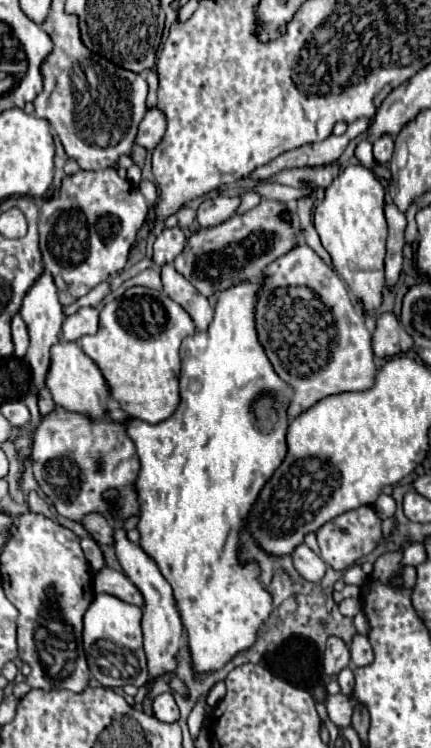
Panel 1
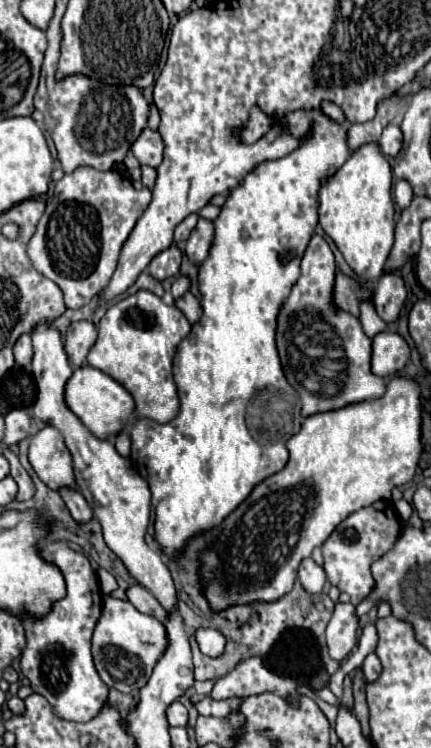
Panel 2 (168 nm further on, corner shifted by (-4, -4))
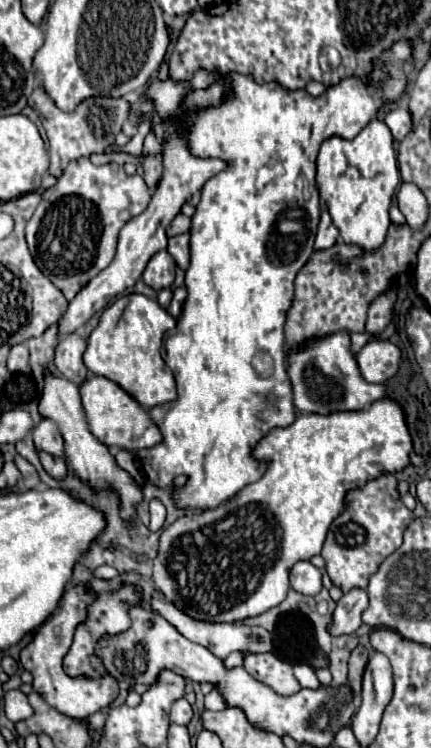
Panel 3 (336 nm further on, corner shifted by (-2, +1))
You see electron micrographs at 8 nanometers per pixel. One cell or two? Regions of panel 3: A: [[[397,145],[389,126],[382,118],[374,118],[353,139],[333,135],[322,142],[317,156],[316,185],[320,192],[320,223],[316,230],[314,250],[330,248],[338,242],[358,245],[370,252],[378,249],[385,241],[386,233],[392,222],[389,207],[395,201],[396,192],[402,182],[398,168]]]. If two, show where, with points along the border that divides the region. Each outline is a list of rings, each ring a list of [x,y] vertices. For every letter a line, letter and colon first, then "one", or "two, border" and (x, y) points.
A: two, border (321, 205), (323, 204), (326, 207), (341, 240)

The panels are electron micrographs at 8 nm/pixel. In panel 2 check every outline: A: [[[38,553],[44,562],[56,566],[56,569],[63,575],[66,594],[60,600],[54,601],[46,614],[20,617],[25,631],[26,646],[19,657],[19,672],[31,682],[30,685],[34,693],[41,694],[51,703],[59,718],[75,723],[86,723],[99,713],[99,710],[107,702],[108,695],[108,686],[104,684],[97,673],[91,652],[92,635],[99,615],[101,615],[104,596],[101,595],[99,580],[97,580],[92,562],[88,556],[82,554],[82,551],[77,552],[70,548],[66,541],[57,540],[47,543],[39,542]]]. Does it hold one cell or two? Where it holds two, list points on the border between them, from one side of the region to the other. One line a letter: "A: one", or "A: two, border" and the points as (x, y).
A: one

